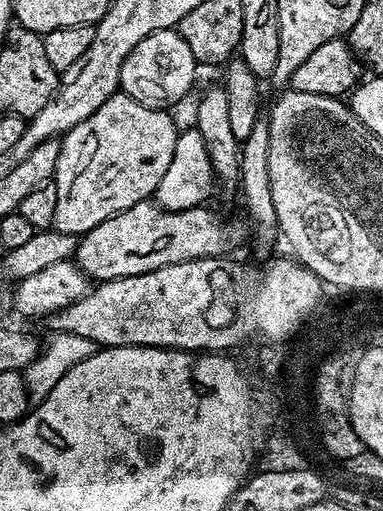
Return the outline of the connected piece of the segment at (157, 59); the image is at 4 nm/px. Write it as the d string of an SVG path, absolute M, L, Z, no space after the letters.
M178 29L158 30L145 36L145 40L125 56L121 64L119 90L149 108L167 110L190 92L195 82L195 69L197 63L193 52L189 52L189 44L185 44Z

